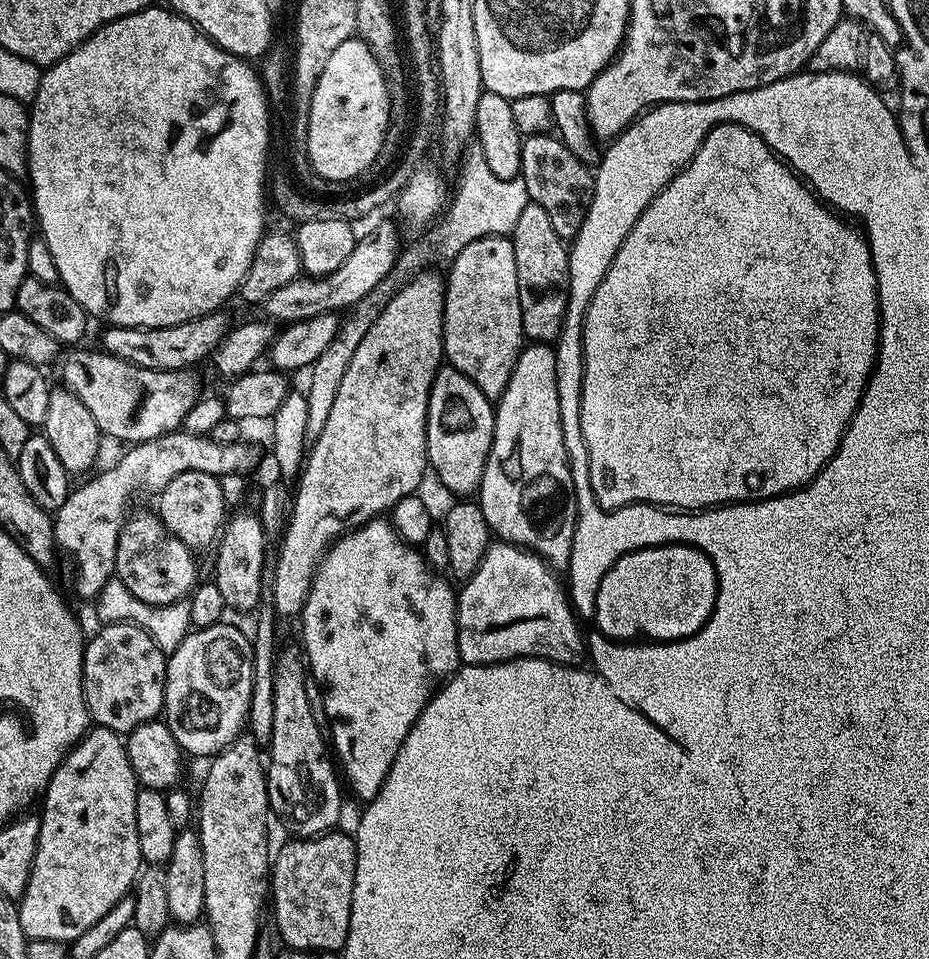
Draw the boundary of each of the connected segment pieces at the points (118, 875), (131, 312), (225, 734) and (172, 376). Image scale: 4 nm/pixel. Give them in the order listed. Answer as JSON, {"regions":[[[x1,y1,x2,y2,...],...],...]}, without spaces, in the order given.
{"regions":[[[99,726,89,727,88,731,84,733,84,737,68,751,64,761,58,766,58,770,54,770,48,787,42,793,44,812,39,813,38,850,32,859,32,873,28,879,28,885,23,896,18,900,22,930,29,940,58,940,61,942,77,940,79,936,86,934,86,930,90,930,90,926,94,926,94,922,98,922,98,918,102,918,102,914,106,914,106,910,110,910,121,898,133,891,136,878,142,871,142,861,138,850,138,818,134,818,134,802,137,791,136,775,130,766,128,749,121,733,112,732,108,728]],[[167,6,143,8,134,14,126,14,122,18,103,24,93,36,87,36,73,52,63,56,60,61,51,65,41,75,38,94,35,100,31,101,30,115,28,117,28,170,26,176,27,179,32,179,30,195,34,205,34,216,38,221,38,232,46,242,46,246,50,246,50,254,53,255,54,262,58,266,60,284,85,308,89,317,96,319,97,316,100,320,108,320,104,322,117,328,161,328,162,326,174,326,175,324,181,324,187,320,193,320,199,316,205,316,211,312,223,309,225,307,224,303,231,296,235,297,239,293,240,283,246,278,246,274,252,265,252,259,256,256,258,242,264,237,266,231,266,225,264,225,264,196,266,200,264,175,268,172,268,146,270,147,269,115,269,96,265,92,261,73,249,61,219,48,205,32,201,32,185,16,180,16]],[[231,622,197,628,167,657,163,719,185,753,211,758,245,731,252,690,253,641]],[[80,350,69,351,72,353,63,357,64,365,60,368,63,387,82,398,82,406,90,410,105,437,128,440,129,445,134,445,175,432,202,395,195,371,159,372,131,364,103,350,76,351]]]}

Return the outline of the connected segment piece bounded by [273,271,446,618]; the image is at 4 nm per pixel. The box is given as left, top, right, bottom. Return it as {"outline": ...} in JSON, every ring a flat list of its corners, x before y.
{"outline":[[418,271,408,285,385,305,366,336,355,350,346,368,334,406,327,415,326,424,306,452,303,468,295,481,296,497,291,497,290,513,286,518,280,550,276,554,274,570,274,606,277,617,299,617,316,567,324,559,324,553,335,540,344,535,345,526,359,526,375,520,387,508,395,509,400,499,413,495,429,471,428,462,428,403,430,390,438,370,445,363,444,354,444,289,445,281,432,272]]}

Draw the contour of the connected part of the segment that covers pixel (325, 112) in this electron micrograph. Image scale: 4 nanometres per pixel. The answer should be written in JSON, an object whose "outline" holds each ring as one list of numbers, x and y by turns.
{"outline":[[359,38,342,42,318,78,310,99,308,118,308,163,324,180,340,184,369,171,374,154,386,147,391,118,389,80,383,66]]}

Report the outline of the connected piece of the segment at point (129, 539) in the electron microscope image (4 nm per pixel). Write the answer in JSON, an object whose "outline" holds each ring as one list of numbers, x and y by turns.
{"outline":[[155,511,129,515,118,538,115,579,125,584,134,597,150,604,185,599,196,588,196,560,193,549,169,532]]}

